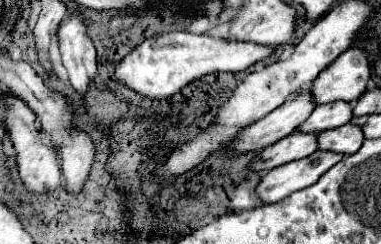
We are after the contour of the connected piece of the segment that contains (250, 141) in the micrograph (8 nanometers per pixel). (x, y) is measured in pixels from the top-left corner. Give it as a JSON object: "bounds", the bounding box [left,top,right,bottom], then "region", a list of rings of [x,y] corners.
{"bounds":[233,92,315,152],"region":[[[301,92],[293,98],[281,104],[273,114],[267,114],[261,118],[261,122],[253,122],[243,136],[233,144],[233,152],[249,152],[249,150],[261,150],[265,146],[271,146],[279,138],[289,136],[301,122],[305,122],[305,116],[309,116],[315,110],[315,106],[309,106],[309,98],[301,98]]]}

